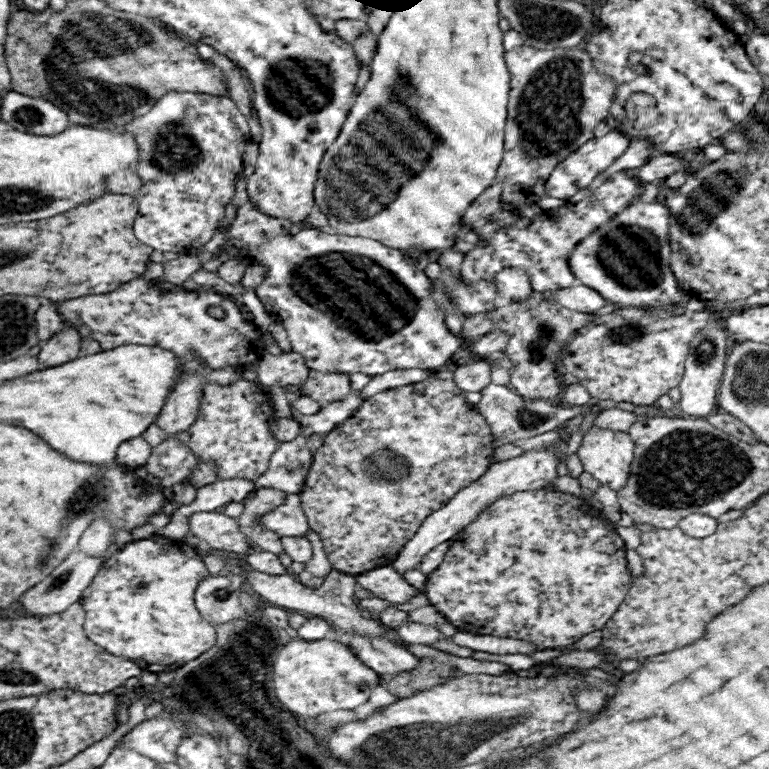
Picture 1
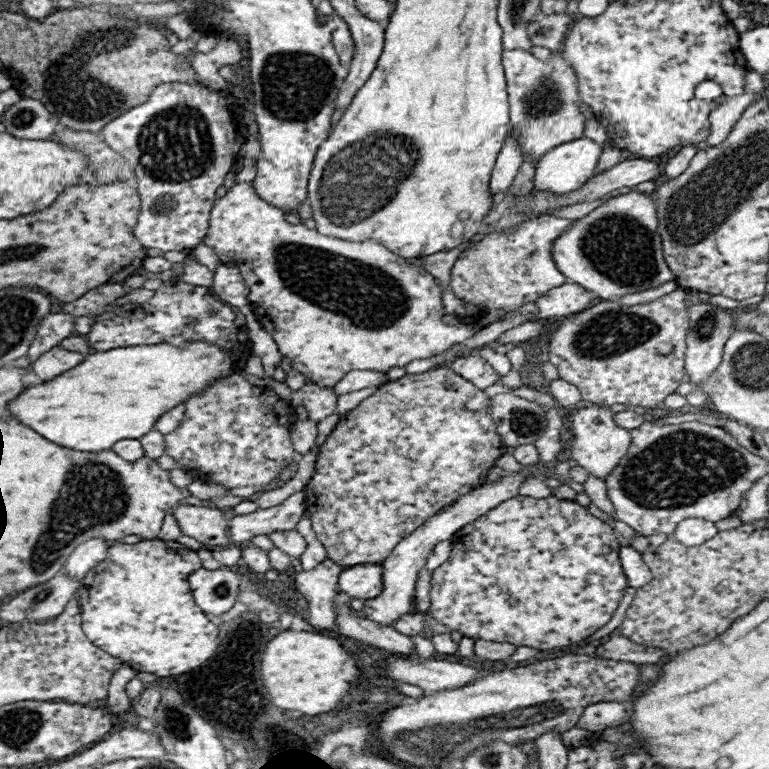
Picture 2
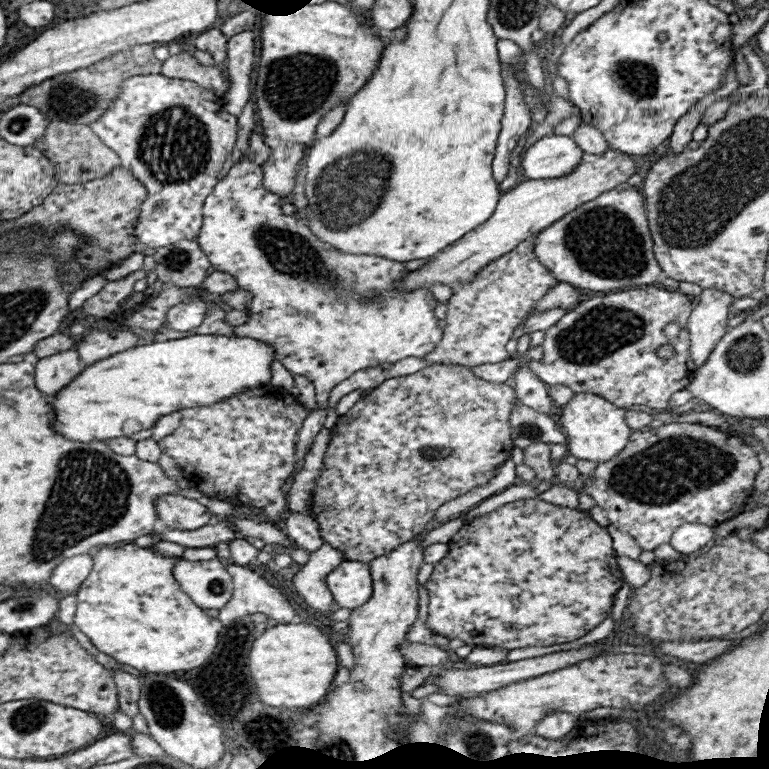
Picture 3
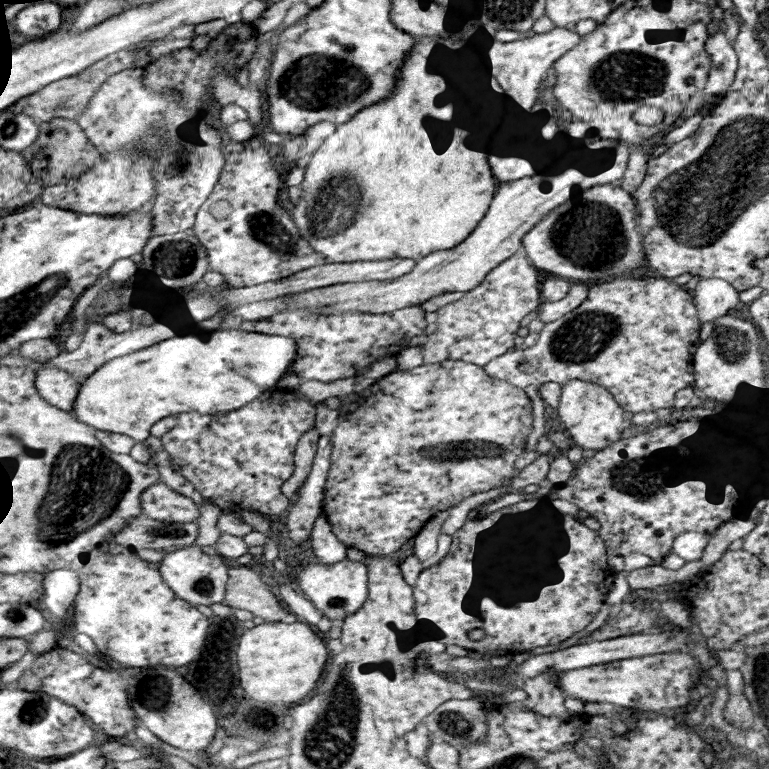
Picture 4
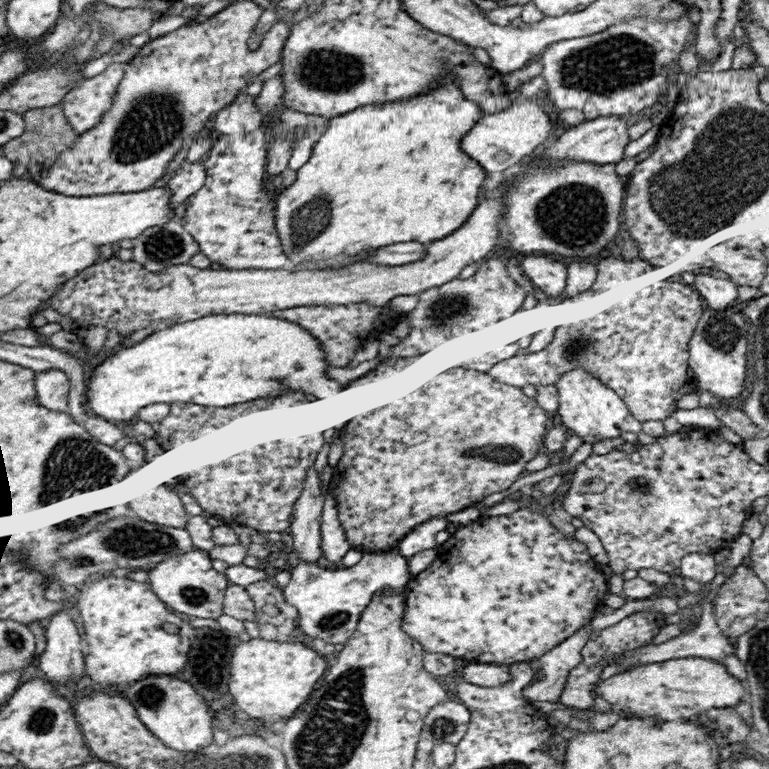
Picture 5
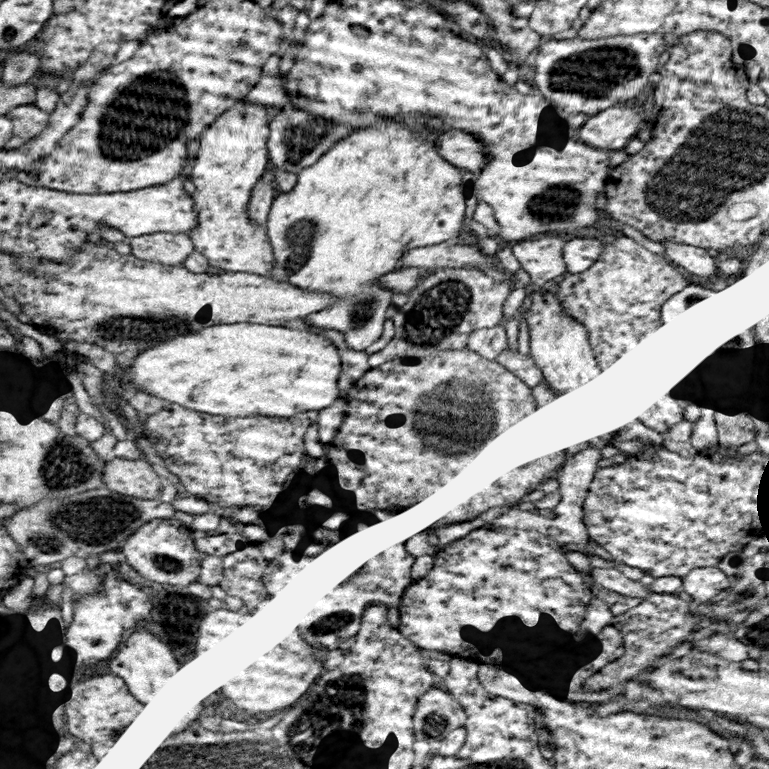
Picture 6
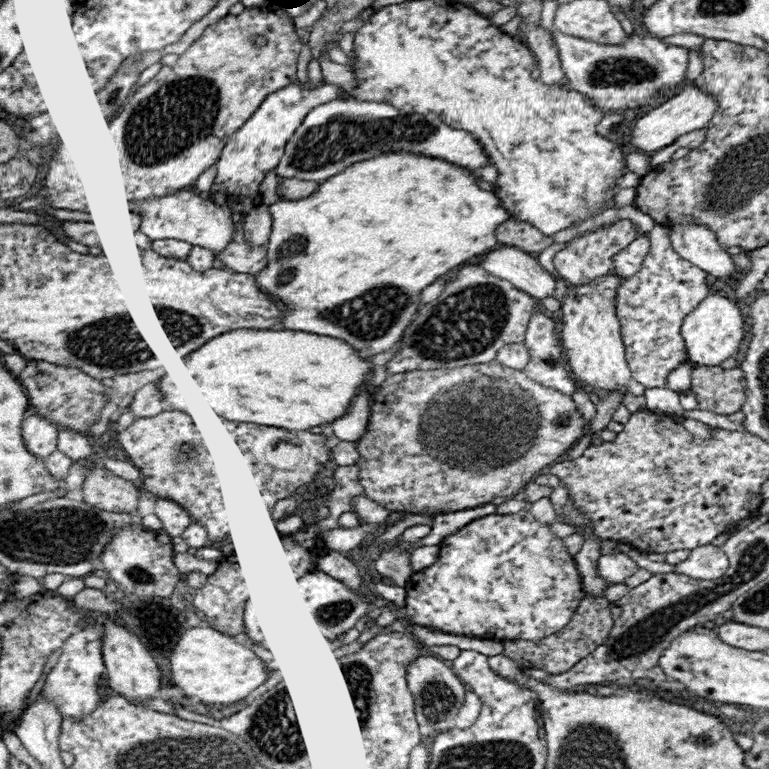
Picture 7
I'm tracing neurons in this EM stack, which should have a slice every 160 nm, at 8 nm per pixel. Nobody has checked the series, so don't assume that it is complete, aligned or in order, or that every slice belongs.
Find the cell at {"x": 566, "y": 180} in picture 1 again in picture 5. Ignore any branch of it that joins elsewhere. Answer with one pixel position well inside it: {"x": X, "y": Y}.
{"x": 499, "y": 142}

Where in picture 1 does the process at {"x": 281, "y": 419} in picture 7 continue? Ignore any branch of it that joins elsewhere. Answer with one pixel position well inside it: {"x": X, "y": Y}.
{"x": 85, "y": 409}

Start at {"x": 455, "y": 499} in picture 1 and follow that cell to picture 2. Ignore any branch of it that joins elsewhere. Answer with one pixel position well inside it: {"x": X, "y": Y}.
{"x": 400, "y": 568}

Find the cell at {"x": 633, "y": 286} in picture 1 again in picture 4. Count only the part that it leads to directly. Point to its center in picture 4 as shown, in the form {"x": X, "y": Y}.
{"x": 592, "y": 237}

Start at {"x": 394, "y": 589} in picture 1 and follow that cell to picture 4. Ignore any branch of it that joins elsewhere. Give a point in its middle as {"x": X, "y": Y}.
{"x": 339, "y": 589}

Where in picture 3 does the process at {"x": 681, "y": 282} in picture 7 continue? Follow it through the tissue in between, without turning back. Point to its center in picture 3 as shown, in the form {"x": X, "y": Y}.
{"x": 607, "y": 347}

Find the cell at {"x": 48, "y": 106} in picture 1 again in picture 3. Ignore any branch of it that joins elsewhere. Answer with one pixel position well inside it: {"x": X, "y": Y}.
{"x": 23, "y": 125}

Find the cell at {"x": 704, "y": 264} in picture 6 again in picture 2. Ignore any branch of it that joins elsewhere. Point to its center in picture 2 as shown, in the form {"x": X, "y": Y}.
{"x": 709, "y": 328}

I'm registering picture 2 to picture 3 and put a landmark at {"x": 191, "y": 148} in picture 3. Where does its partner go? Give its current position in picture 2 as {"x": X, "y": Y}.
{"x": 191, "y": 148}

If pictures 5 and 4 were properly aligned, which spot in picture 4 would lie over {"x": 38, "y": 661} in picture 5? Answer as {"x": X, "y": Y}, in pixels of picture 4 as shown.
{"x": 32, "y": 647}

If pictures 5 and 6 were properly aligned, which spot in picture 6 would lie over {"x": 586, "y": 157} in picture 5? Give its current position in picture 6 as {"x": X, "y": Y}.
{"x": 581, "y": 156}

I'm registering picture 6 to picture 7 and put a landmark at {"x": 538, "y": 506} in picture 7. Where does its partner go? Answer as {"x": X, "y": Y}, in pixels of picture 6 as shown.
{"x": 532, "y": 523}

